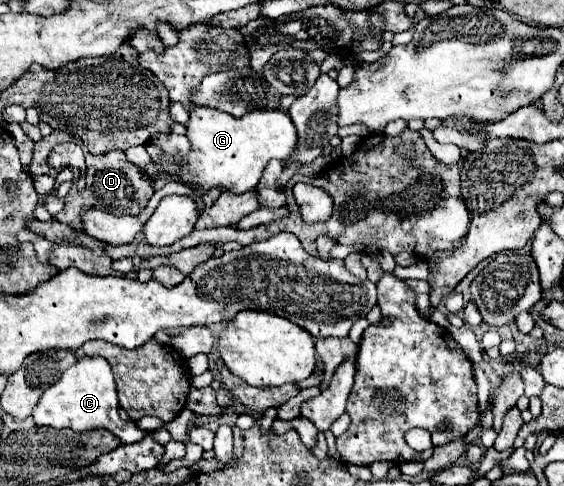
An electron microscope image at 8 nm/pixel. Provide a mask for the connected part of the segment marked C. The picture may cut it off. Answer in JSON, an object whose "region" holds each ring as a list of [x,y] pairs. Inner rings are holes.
{"region":[[[78,358],[74,366],[64,370],[58,382],[54,382],[38,400],[38,404],[32,410],[32,418],[36,426],[50,426],[50,428],[72,428],[76,432],[106,428],[112,434],[116,434],[122,444],[134,444],[142,440],[146,434],[152,434],[152,438],[166,446],[170,442],[170,434],[166,428],[156,428],[152,432],[138,428],[136,424],[122,420],[118,416],[118,396],[116,396],[116,384],[112,376],[112,368],[104,358]]]}

